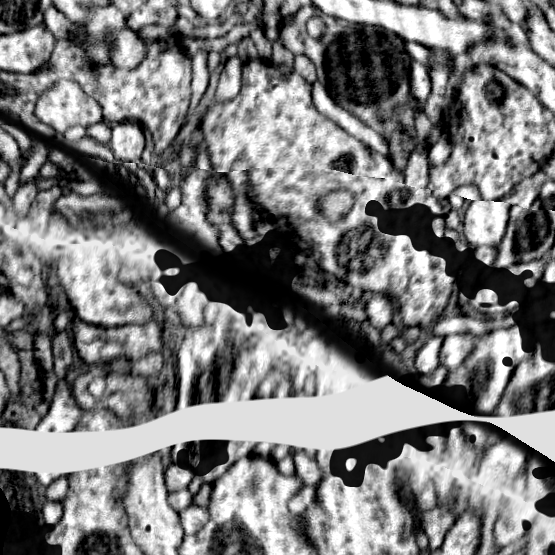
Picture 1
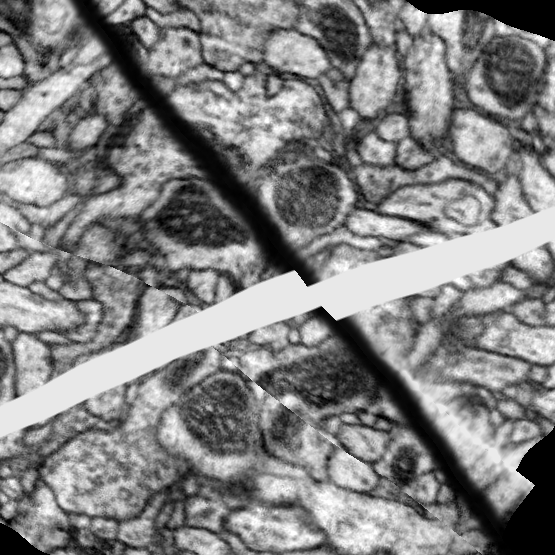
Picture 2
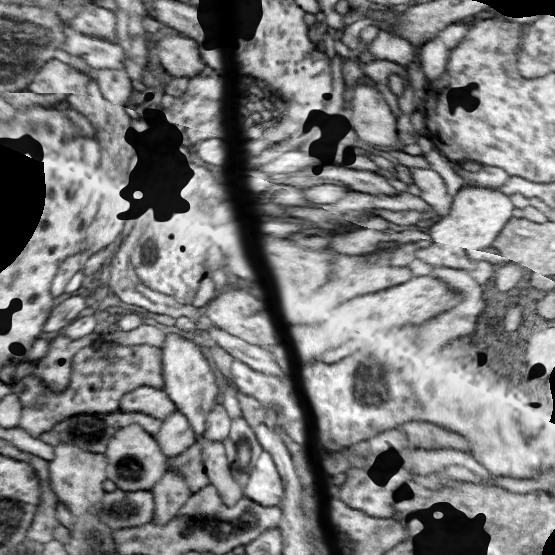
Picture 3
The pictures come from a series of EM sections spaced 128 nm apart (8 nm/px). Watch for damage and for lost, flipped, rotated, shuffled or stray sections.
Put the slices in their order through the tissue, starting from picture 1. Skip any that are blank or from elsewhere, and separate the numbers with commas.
1, 2, 3

